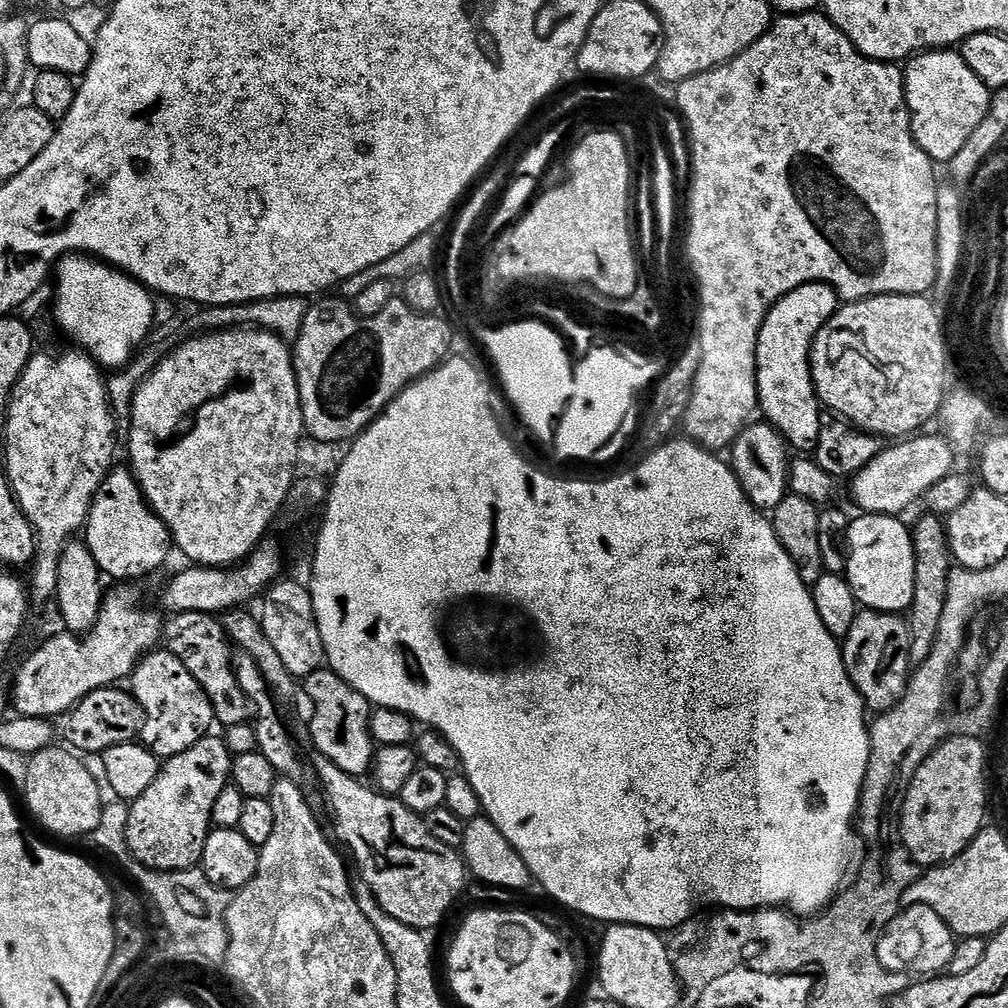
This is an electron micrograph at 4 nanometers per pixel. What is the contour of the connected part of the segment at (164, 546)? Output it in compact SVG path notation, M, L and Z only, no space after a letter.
M127 467L118 468L109 471L92 500L86 543L105 577L113 576L116 582L140 582L143 576L158 571L167 562L168 547L171 549L174 541L168 527L148 507L135 475Z

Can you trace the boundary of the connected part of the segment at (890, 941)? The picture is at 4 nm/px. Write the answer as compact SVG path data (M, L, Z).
M909 904L899 911L878 938L877 956L882 966L892 972L905 972L916 978L932 978L943 973L956 956L958 937L942 922L942 918L930 906Z

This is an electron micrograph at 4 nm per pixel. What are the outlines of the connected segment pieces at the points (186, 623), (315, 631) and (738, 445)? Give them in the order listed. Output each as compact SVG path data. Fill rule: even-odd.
M182 613L173 615L170 620L172 621L169 624L167 621L162 628L163 643L167 651L173 652L182 662L182 666L186 666L186 670L194 674L206 698L210 698L215 723L224 724L225 729L245 723L249 719L247 696L242 692L235 670L232 669L234 648L228 635L224 633L223 623L210 613Z
M280 580L267 591L265 598L260 621L271 645L281 655L282 662L292 676L299 680L312 676L325 665L327 656L320 628L313 614L311 591L298 582Z
M767 422L756 423L751 423L740 431L730 448L730 453L732 453L730 463L748 500L756 508L770 512L788 494L790 486L790 455L788 456L787 441L776 428L773 428Z

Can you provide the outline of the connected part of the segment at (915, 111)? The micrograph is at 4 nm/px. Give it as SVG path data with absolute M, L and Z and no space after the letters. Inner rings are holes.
M925 50L909 59L902 68L904 74L904 97L908 103L908 115L912 118L912 136L916 145L934 162L951 162L967 139L974 134L978 124L983 122L994 103L993 93L966 66L966 62L956 50Z

